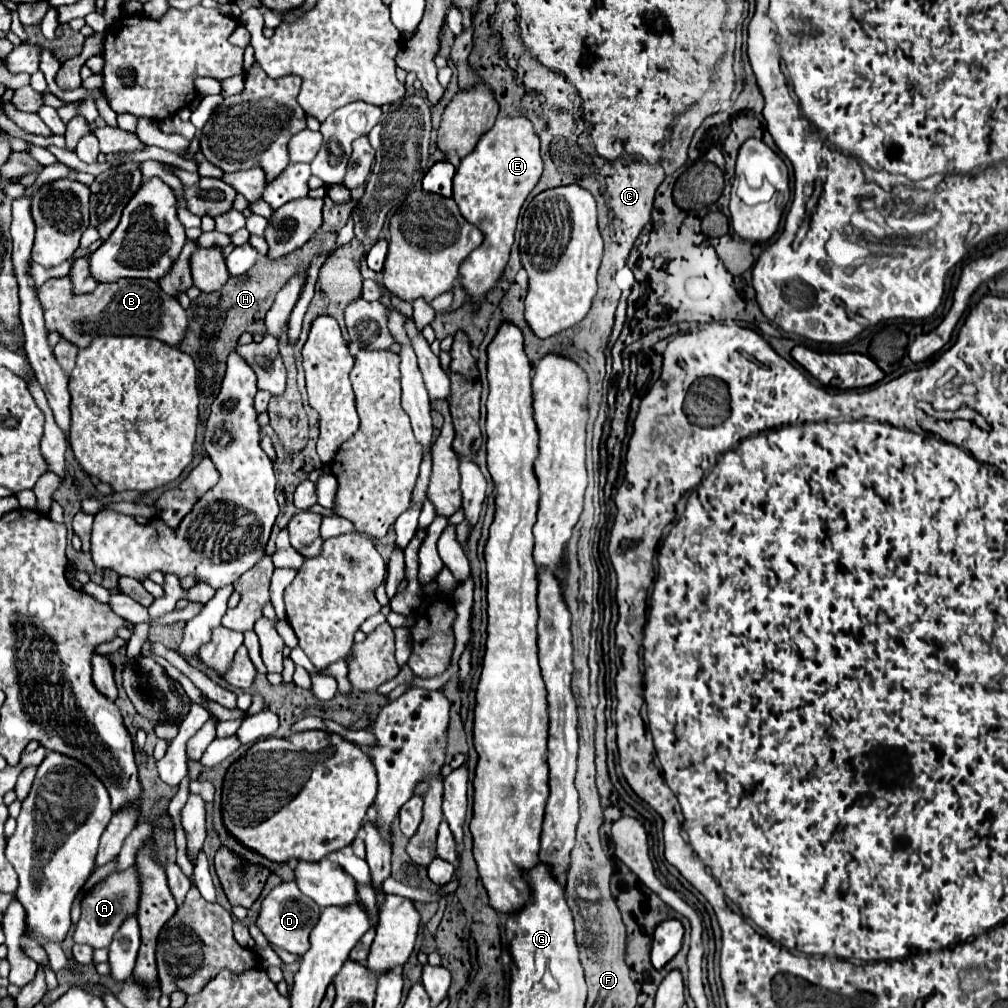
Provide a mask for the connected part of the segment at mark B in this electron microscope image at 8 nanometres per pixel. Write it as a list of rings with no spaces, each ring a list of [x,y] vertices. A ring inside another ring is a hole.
[[[70,277],[50,279],[38,289],[38,297],[44,307],[44,319],[48,331],[58,331],[64,339],[84,349],[92,337],[98,335],[136,335],[160,339],[166,345],[178,345],[188,329],[186,311],[180,303],[166,295],[158,283],[150,279],[120,279],[116,283],[100,283],[96,291],[84,295],[72,295]]]

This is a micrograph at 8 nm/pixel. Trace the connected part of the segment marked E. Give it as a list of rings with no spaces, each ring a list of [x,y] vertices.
[[[506,117],[496,119],[494,127],[480,137],[474,151],[466,155],[456,169],[452,199],[456,201],[462,217],[476,225],[484,235],[482,245],[476,247],[460,265],[460,283],[474,311],[478,311],[486,301],[508,265],[522,203],[538,183],[542,165],[540,139],[534,133],[532,123],[526,117]]]

